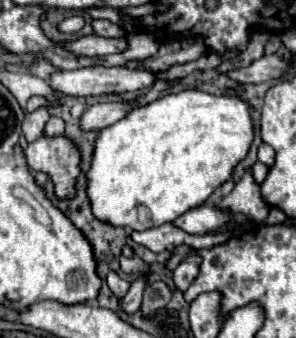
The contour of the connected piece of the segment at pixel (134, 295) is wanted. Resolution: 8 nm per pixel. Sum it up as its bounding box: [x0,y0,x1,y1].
[122,280,144,314]

